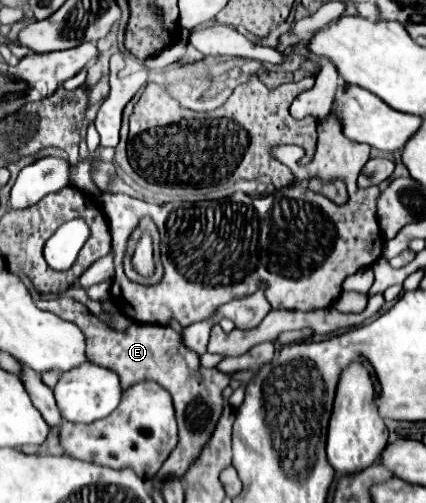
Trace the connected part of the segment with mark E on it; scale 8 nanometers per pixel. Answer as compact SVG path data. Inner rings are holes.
M58 297L58 299L40 299L36 303L40 309L48 309L56 313L58 317L76 323L84 331L86 347L88 347L88 359L100 367L106 367L110 371L116 371L120 375L120 385L124 389L132 387L134 383L142 379L152 379L160 383L166 391L170 391L174 399L174 409L176 409L176 419L178 419L178 431L180 431L180 441L176 449L170 453L162 469L158 471L154 481L164 481L168 475L178 475L182 477L188 469L188 465L196 459L204 443L208 441L210 433L214 431L220 413L222 413L222 391L230 381L230 375L214 369L204 369L200 365L200 357L194 351L188 351L182 345L180 333L176 333L170 327L156 327L156 325L146 325L146 323L132 323L128 331L112 331L108 329L98 317L94 317L86 305L70 299L70 297Z

